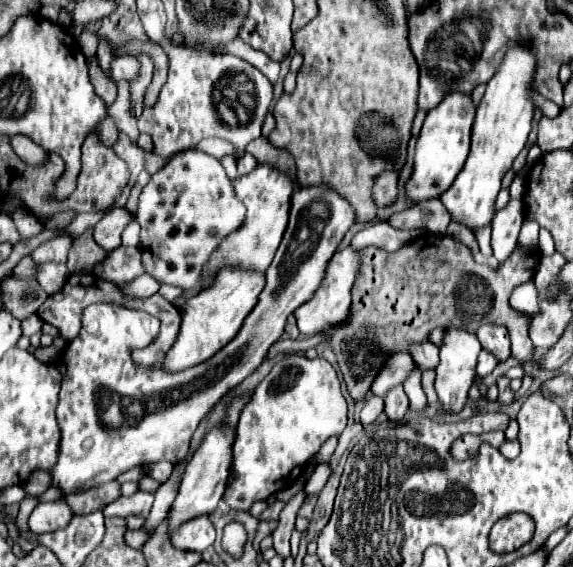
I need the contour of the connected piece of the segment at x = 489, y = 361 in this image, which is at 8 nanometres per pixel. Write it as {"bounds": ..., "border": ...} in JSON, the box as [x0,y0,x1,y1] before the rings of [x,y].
{"bounds":[475,352,499,378],"border":[[[481,352],[479,354],[479,360],[477,360],[477,370],[475,370],[475,374],[479,376],[479,378],[483,378],[483,376],[487,376],[487,374],[491,374],[493,370],[495,370],[495,366],[499,364],[499,360],[493,356],[493,354],[489,354],[489,352]]]}

